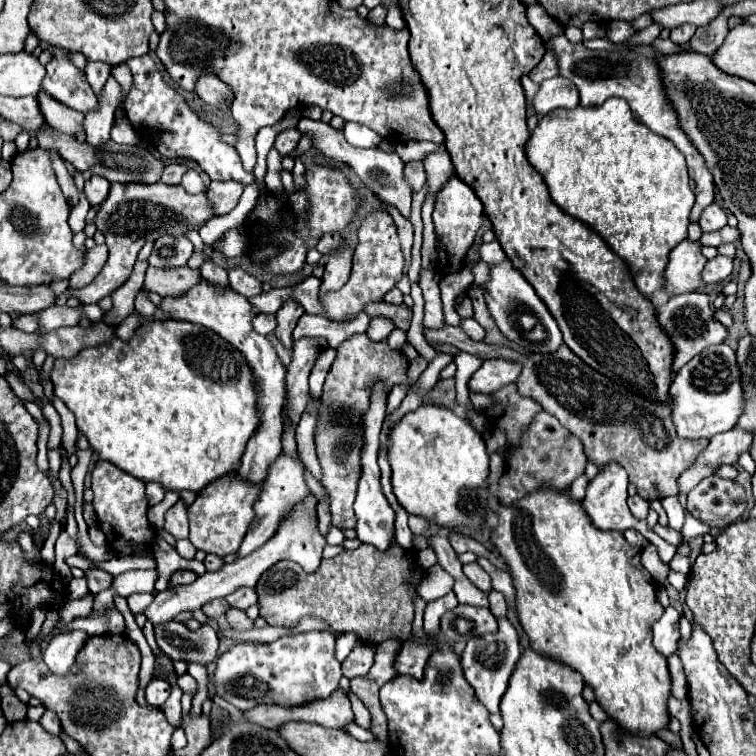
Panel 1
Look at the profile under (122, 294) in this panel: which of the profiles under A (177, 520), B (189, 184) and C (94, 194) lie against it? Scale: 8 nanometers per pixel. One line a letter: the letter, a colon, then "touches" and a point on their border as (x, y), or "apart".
A: apart
B: apart
C: apart

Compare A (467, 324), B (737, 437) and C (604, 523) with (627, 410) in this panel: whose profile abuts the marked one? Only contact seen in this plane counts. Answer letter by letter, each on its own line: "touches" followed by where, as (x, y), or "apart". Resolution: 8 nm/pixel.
A: touches (468, 335)
B: touches (689, 466)
C: touches (620, 465)

